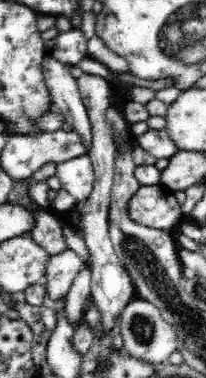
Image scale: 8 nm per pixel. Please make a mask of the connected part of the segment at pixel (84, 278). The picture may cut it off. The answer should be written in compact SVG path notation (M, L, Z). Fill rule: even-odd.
M91 257L83 262L79 274L74 278L70 290L66 294L66 315L70 323L78 326L81 324L81 316L85 307L86 299L91 294L92 277Z

